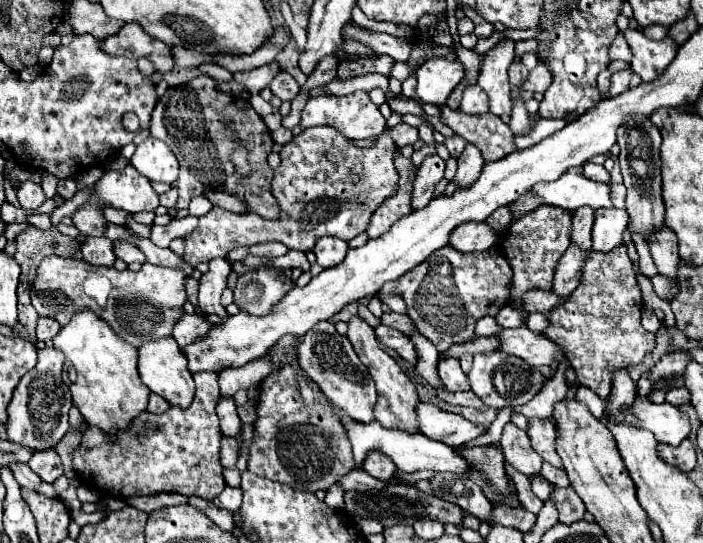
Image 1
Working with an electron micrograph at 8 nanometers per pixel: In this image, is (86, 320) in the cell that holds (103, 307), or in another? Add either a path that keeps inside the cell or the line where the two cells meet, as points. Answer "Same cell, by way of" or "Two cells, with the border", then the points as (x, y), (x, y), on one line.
Two cells, with the border (62, 326), (70, 323), (71, 318), (75, 314), (89, 309), (98, 317), (101, 317), (102, 321), (106, 321), (110, 329), (118, 337), (126, 340)

